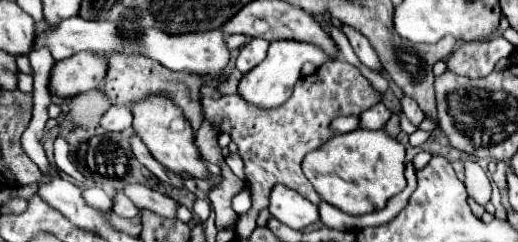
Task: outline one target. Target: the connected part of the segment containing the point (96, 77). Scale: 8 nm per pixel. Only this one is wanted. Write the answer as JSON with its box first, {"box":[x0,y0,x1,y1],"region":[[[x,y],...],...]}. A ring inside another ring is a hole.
{"box":[49,51,107,99],"region":[[[83,51],[55,63],[49,79],[49,91],[61,99],[71,99],[89,89],[97,89],[103,83],[105,73],[107,59],[103,55]]]}

